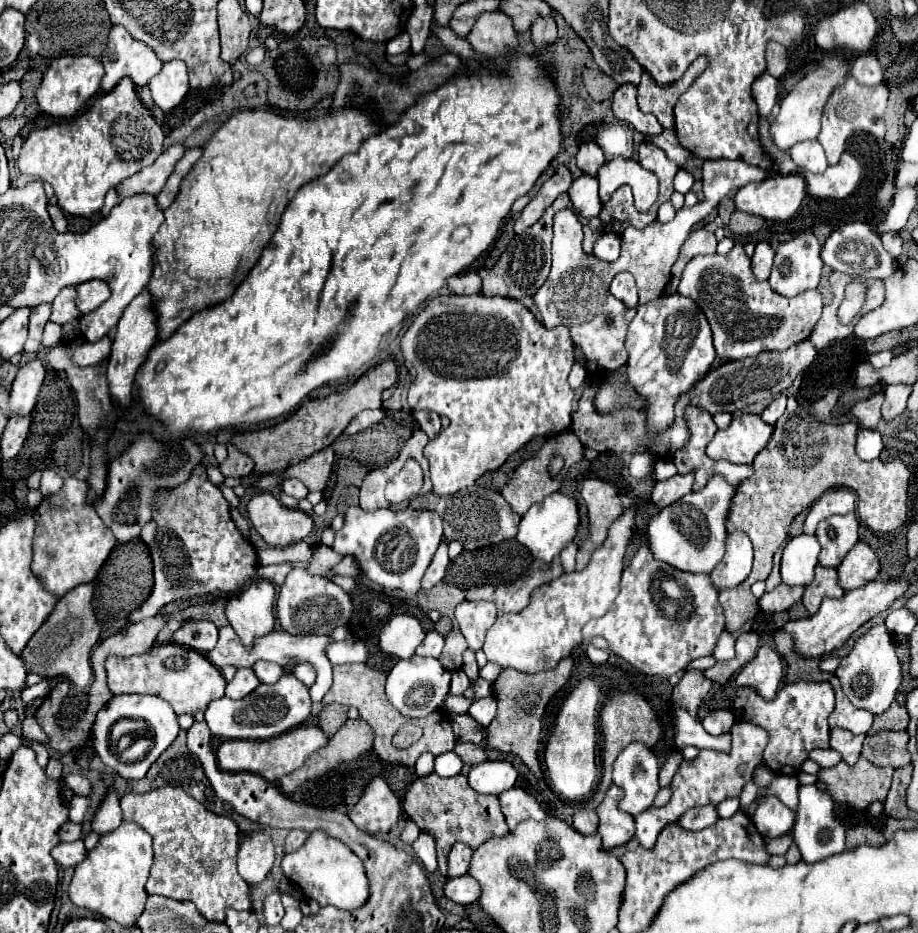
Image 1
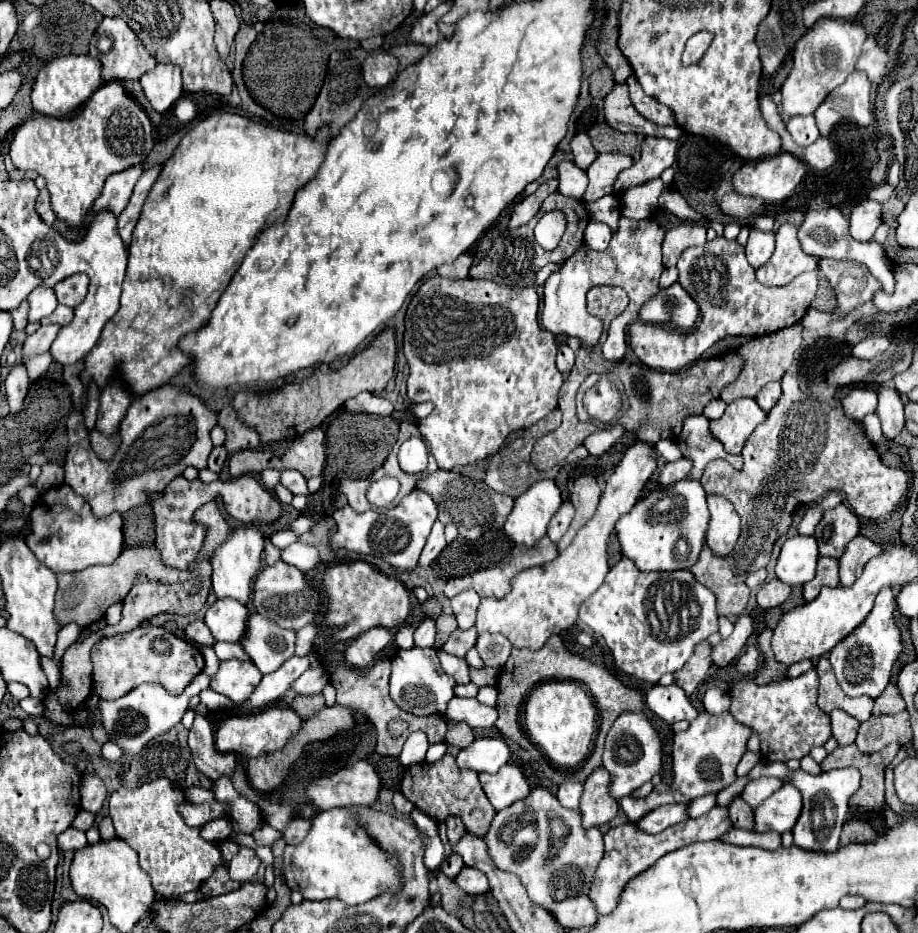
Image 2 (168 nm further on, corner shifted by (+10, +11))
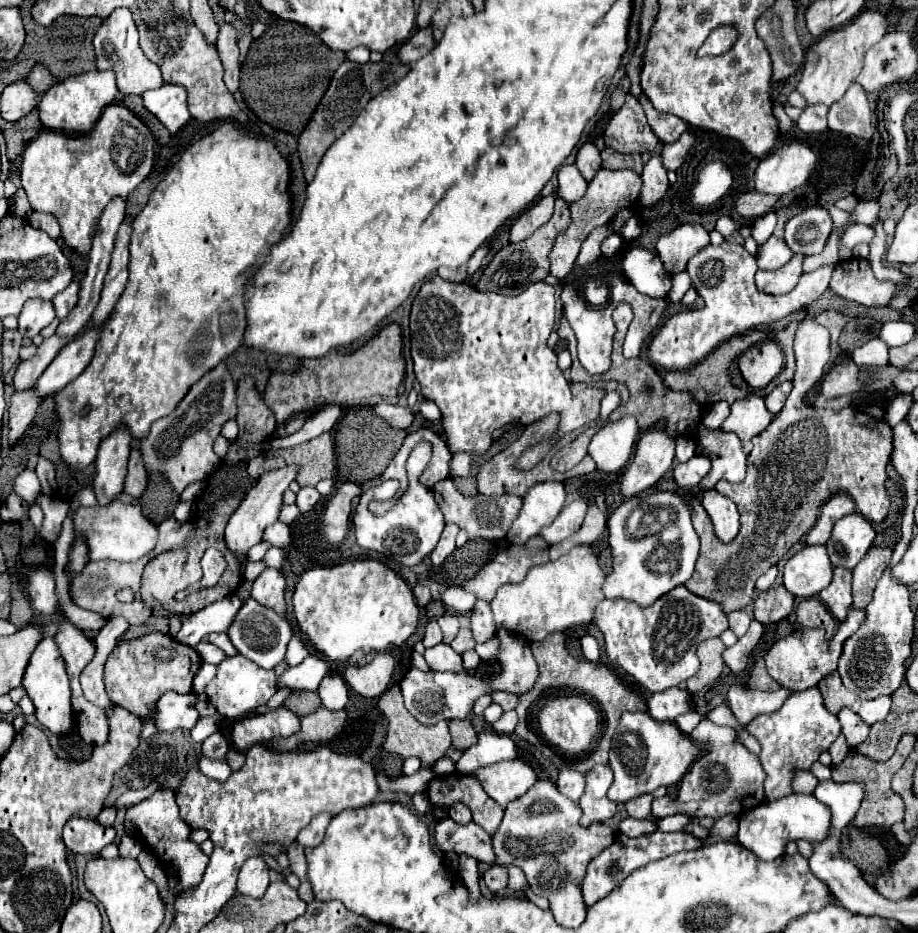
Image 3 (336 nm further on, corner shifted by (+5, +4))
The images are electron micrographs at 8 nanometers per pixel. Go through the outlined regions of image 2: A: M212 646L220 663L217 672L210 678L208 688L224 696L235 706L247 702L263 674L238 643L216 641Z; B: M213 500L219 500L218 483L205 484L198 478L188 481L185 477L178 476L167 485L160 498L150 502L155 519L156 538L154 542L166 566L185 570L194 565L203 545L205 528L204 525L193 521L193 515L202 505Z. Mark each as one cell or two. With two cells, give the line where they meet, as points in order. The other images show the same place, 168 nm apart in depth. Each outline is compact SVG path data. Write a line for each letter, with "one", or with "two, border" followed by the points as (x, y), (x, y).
A: two, border (249, 660), (227, 658), (220, 661)
B: one

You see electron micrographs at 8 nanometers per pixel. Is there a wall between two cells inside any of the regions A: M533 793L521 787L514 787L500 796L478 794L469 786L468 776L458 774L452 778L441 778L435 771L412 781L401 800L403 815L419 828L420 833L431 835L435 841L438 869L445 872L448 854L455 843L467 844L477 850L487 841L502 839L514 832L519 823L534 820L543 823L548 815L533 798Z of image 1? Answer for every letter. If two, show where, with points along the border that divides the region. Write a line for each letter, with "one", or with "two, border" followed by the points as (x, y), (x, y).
A: two, border (498, 797), (500, 811), (510, 831)

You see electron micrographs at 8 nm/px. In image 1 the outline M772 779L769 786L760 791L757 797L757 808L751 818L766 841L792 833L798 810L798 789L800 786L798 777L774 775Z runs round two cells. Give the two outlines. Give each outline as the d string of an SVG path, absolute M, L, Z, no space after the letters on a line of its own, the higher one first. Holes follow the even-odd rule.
M774 775L767 788L763 789L768 793L774 793L779 800L783 801L783 804L796 815L798 810L798 789L799 782L798 777L785 776L785 775Z
M761 790L751 819L763 839L768 841L792 833L796 815L774 793Z

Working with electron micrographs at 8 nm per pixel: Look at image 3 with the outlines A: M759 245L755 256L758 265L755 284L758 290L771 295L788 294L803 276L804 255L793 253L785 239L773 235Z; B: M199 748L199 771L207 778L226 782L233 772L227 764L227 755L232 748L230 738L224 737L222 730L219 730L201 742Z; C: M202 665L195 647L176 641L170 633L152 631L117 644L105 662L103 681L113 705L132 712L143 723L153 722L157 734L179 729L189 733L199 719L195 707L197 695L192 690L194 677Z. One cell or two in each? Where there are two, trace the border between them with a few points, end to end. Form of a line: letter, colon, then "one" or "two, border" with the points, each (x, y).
A: two, border (793, 253), (780, 267), (770, 270), (758, 269)
B: two, border (200, 755), (213, 759), (226, 763)
C: two, border (191, 692), (178, 693), (168, 690), (162, 693), (150, 707), (149, 714), (143, 719)

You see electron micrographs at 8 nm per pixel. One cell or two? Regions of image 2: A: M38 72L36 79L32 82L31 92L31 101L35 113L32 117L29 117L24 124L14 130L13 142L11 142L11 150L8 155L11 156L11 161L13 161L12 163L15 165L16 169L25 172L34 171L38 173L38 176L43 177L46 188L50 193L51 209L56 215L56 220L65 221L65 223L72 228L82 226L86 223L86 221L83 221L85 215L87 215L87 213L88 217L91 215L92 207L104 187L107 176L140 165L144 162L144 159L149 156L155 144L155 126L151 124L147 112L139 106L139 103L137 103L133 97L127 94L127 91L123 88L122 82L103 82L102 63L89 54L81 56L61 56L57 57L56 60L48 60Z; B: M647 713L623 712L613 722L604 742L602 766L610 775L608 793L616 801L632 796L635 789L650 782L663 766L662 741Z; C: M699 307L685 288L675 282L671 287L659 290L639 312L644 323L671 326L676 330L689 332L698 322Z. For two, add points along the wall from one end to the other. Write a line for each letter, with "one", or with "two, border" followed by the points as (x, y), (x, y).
A: two, border (104, 83), (83, 105), (67, 117), (35, 113)
B: one
C: one

